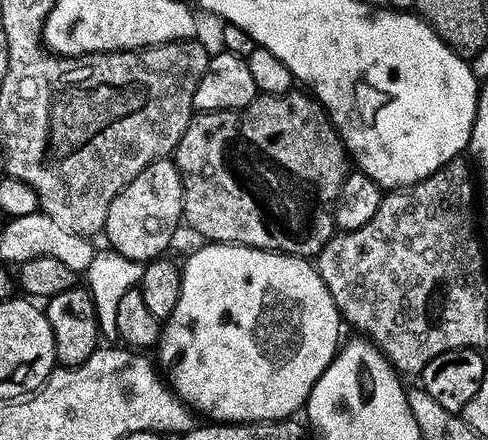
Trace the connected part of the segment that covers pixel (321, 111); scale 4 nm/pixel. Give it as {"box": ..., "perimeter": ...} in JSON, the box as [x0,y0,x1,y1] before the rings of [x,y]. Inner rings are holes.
{"box":[174,92,350,259],"perimeter":[[[293,92],[290,94],[266,94],[257,97],[254,104],[250,104],[245,110],[227,110],[226,112],[214,112],[213,114],[197,113],[192,122],[186,128],[186,136],[178,144],[174,161],[180,170],[184,181],[184,222],[192,225],[198,233],[212,244],[222,246],[249,246],[252,250],[270,250],[278,254],[291,254],[293,258],[315,259],[332,243],[338,231],[336,229],[336,205],[342,196],[342,188],[350,173],[350,155],[345,147],[340,133],[328,117],[327,110],[316,101],[311,93]],[[232,162],[245,162],[248,166],[257,166],[260,171],[256,178],[248,178],[245,182],[239,182],[232,171]]]}

